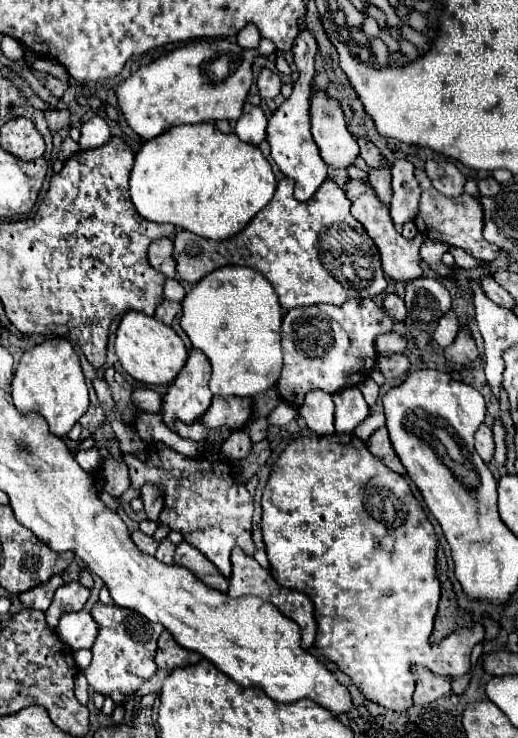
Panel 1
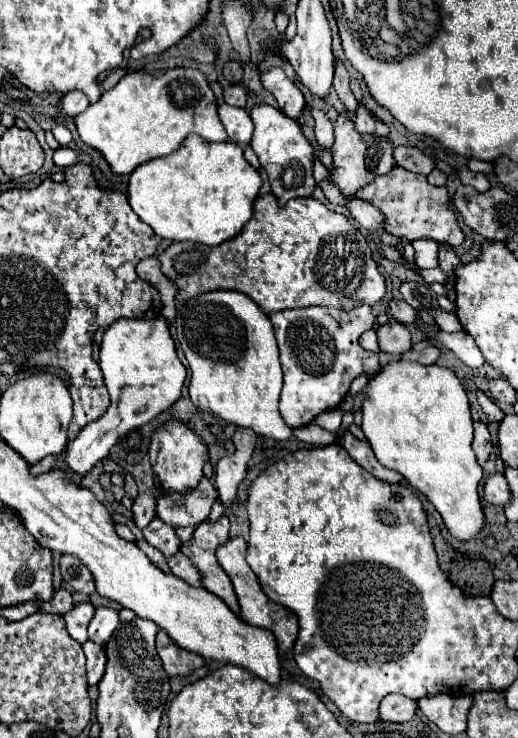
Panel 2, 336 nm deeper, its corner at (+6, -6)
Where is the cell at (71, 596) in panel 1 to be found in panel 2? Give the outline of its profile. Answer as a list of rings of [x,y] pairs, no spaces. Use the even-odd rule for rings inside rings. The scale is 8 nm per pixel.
[[[81,602],[81,604],[75,604],[63,618],[67,622],[67,632],[79,642],[83,644],[87,640],[87,624],[91,622],[91,616],[93,616],[95,608],[93,604],[89,602]]]

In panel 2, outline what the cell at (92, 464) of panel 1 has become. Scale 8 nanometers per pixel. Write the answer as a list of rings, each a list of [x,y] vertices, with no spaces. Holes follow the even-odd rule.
[[[163,316],[155,320],[115,320],[103,334],[99,366],[105,378],[105,386],[111,394],[111,406],[101,418],[89,422],[77,434],[77,438],[67,444],[65,450],[67,466],[81,476],[87,474],[99,460],[103,460],[111,448],[123,436],[127,436],[127,432],[141,428],[157,414],[167,410],[181,396],[181,386],[187,376]]]

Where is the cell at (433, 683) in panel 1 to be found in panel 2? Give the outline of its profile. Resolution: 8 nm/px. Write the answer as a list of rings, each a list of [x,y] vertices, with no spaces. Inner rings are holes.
[[[389,694],[381,700],[379,714],[381,720],[387,722],[407,722],[415,716],[417,712],[417,700],[411,700],[403,694]]]

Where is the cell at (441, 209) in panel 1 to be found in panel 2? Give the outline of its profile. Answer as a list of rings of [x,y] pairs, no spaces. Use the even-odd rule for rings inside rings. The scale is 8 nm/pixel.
[[[395,166],[389,174],[375,178],[371,184],[361,188],[357,196],[371,202],[385,214],[385,228],[389,234],[397,238],[409,242],[415,242],[419,238],[431,238],[441,244],[449,244],[451,248],[457,248],[465,242],[465,234],[449,202],[447,188],[431,186],[423,174],[413,174],[407,172],[405,168]],[[421,234],[433,234],[433,236],[421,236]]]

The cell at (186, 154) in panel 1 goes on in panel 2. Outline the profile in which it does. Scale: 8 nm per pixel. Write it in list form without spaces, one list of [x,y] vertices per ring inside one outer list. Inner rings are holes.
[[[189,136],[179,152],[155,158],[129,176],[129,204],[157,236],[167,240],[191,240],[217,246],[237,236],[253,216],[253,202],[259,196],[261,176],[243,158],[235,142],[209,144]]]

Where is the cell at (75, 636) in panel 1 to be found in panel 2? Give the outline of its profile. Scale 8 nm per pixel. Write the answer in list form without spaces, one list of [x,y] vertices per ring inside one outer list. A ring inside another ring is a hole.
[[[105,606],[97,608],[93,620],[89,622],[89,640],[101,646],[107,644],[117,624],[119,624],[119,612],[115,608],[105,608]]]

